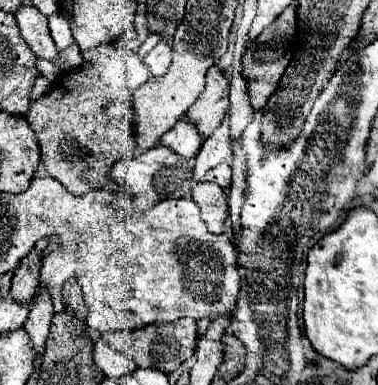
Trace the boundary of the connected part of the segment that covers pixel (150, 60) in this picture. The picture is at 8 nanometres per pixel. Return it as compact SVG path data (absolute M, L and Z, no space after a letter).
M158 43L146 57L144 57L144 65L150 69L150 75L154 79L160 79L162 75L166 75L168 67L170 67L170 45L168 43Z

